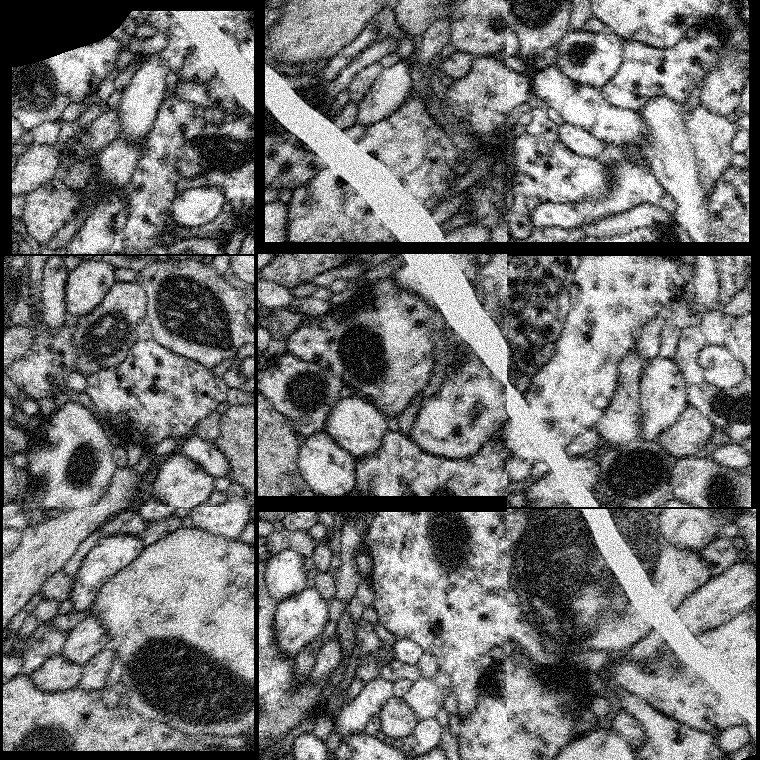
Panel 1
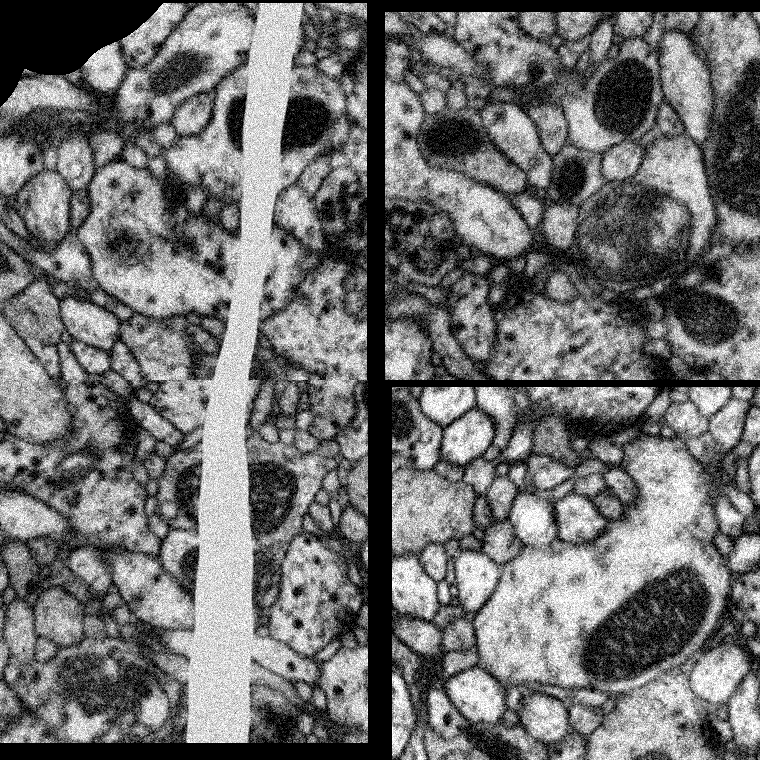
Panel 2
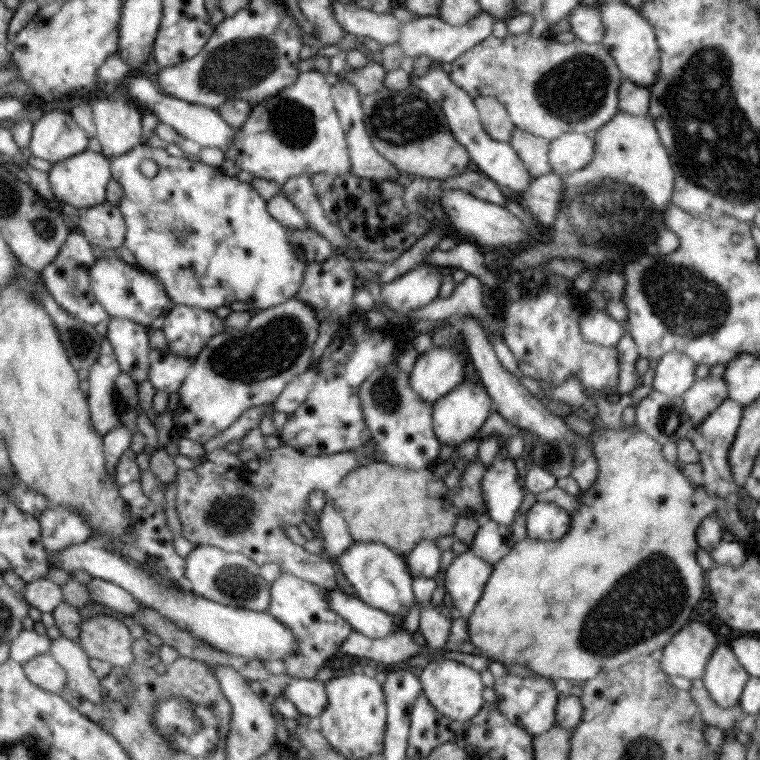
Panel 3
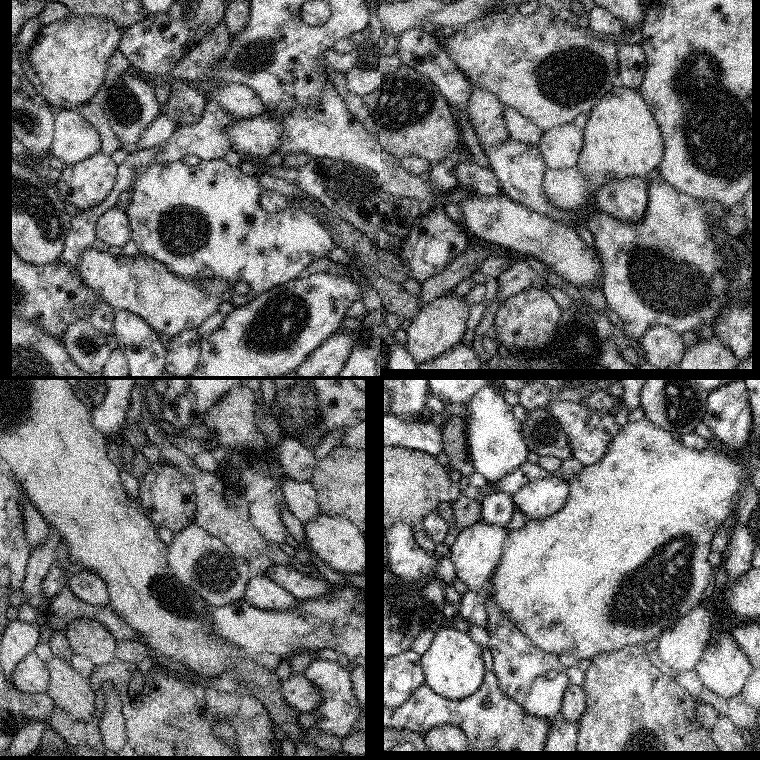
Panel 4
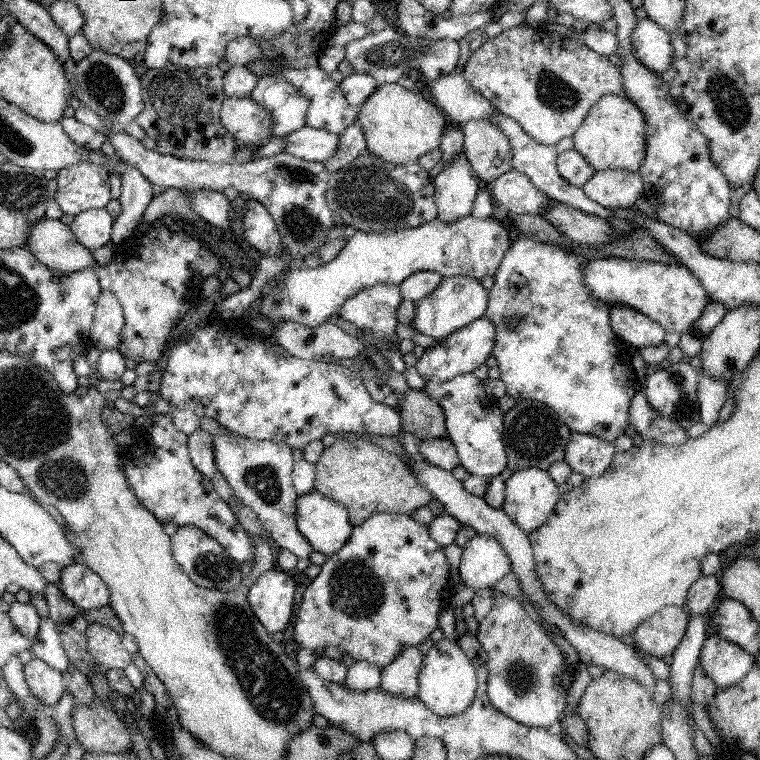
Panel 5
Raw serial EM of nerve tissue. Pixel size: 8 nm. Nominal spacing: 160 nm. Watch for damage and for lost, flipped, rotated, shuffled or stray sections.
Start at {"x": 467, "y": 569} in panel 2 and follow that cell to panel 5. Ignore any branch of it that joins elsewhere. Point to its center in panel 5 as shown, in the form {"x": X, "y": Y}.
{"x": 484, "y": 562}

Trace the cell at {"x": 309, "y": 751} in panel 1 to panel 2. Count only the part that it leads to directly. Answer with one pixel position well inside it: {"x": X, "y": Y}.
{"x": 748, "y": 551}

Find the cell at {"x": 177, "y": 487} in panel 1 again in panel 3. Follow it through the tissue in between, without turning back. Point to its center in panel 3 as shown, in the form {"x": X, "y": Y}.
{"x": 384, "y": 581}

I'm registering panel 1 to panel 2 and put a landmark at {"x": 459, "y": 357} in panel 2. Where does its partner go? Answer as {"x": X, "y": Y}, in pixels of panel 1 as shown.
{"x": 414, "y": 432}

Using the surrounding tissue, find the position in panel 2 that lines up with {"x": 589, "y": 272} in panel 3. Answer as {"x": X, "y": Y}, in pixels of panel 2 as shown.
{"x": 608, "y": 291}

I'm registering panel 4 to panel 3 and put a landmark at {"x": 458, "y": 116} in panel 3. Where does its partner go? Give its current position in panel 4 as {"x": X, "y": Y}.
{"x": 459, "y": 101}

